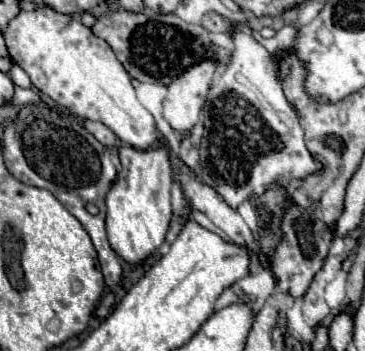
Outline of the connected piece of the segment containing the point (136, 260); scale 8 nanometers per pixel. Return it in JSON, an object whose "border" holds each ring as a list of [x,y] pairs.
{"border":[[[122,146],[120,162],[122,172],[118,174],[118,180],[106,196],[106,232],[110,246],[118,258],[128,262],[130,266],[142,266],[164,244],[168,222],[172,218],[170,190],[174,172],[166,148],[140,152],[130,146]]]}

